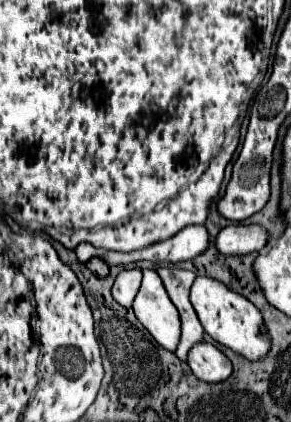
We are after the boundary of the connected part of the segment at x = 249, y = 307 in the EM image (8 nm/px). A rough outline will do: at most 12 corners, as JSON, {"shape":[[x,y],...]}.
{"shape":[[216,279],[190,303],[216,343],[246,359],[268,353],[262,315]]}

